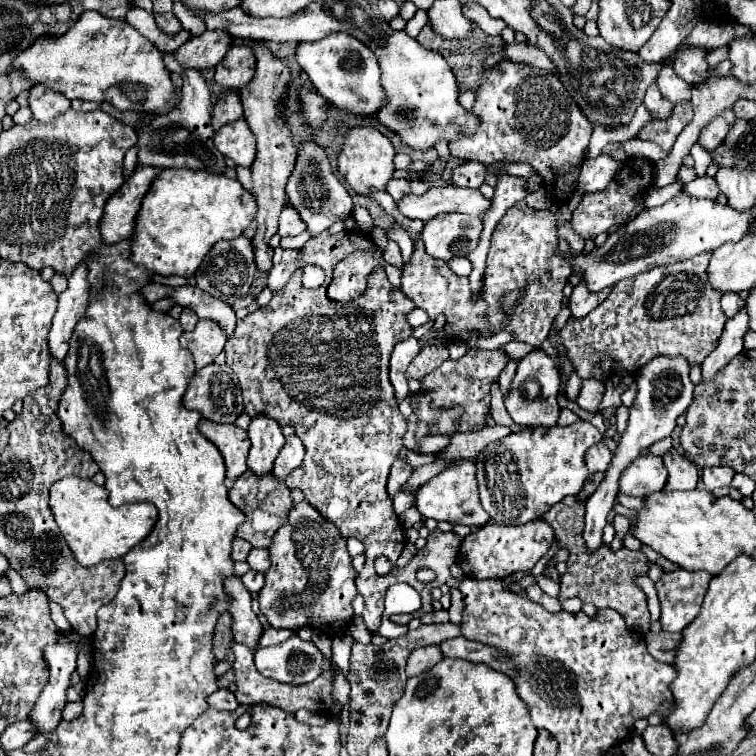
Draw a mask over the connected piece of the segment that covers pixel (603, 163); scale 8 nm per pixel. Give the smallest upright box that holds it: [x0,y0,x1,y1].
[575,156,621,194]

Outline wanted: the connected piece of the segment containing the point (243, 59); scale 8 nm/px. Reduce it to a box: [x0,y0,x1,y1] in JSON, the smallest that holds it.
[215,46,255,90]

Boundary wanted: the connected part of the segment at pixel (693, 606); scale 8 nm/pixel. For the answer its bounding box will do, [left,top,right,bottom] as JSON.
[655,568,711,632]

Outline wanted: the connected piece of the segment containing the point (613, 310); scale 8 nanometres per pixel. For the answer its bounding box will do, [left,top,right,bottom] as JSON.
[561,252,727,378]

